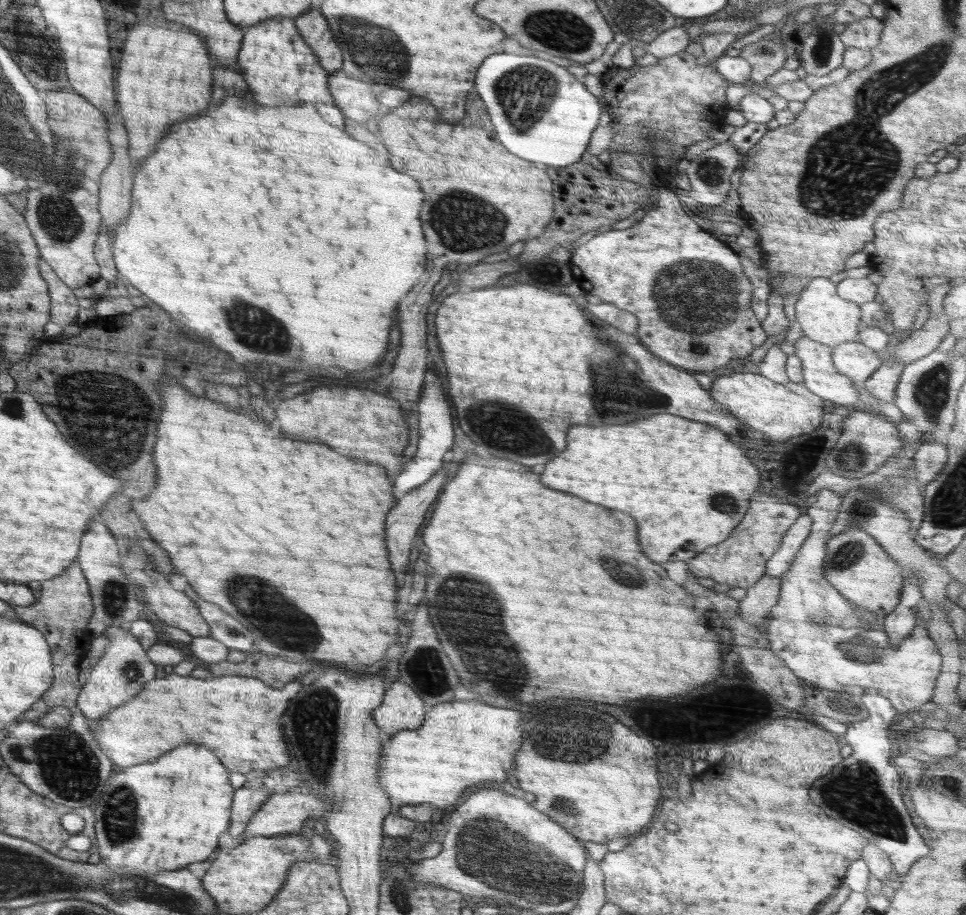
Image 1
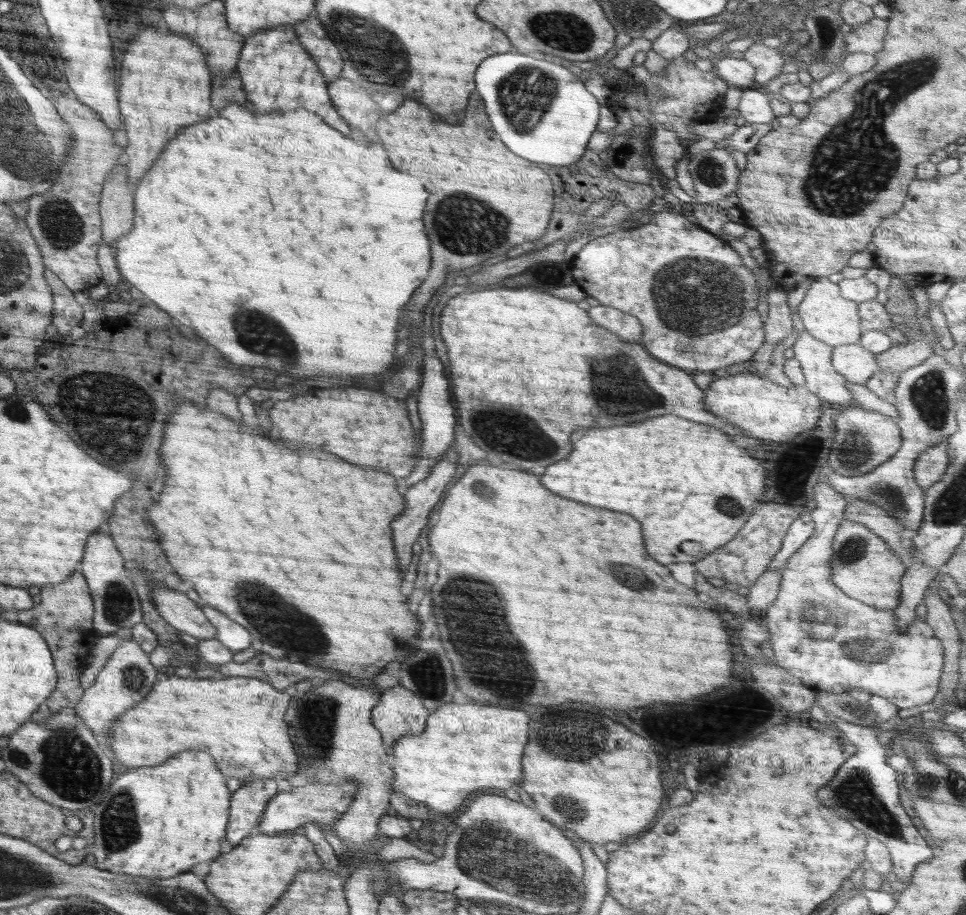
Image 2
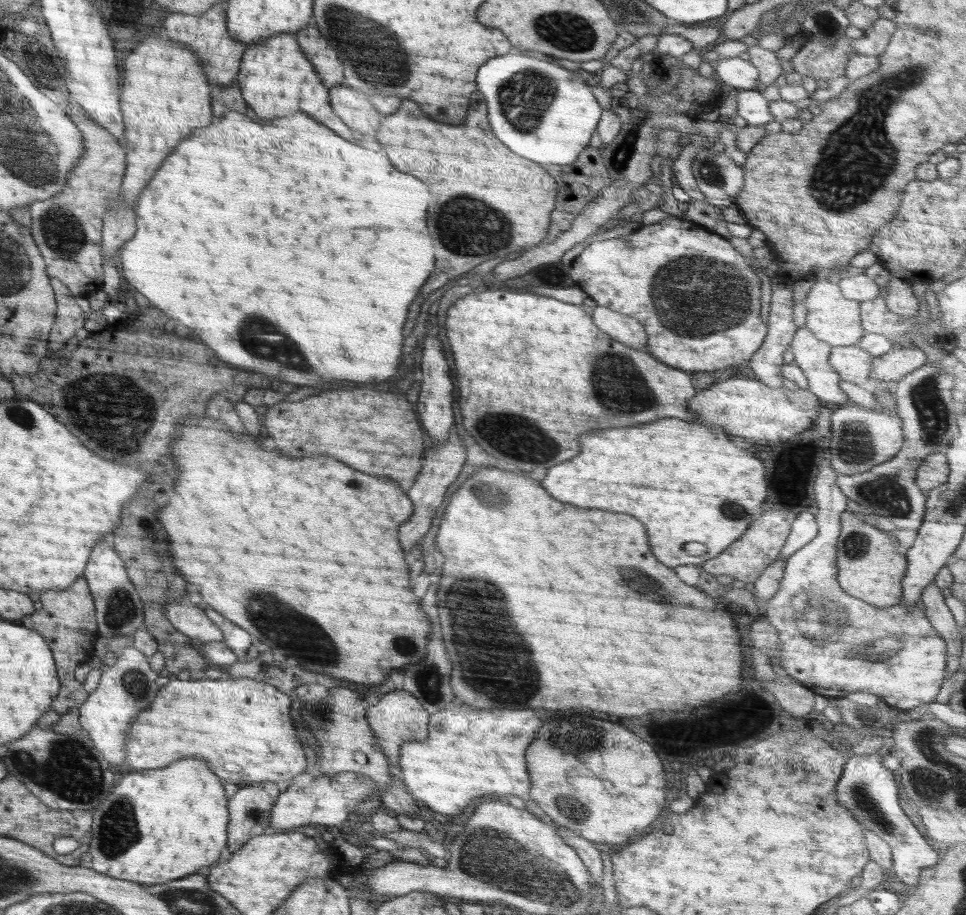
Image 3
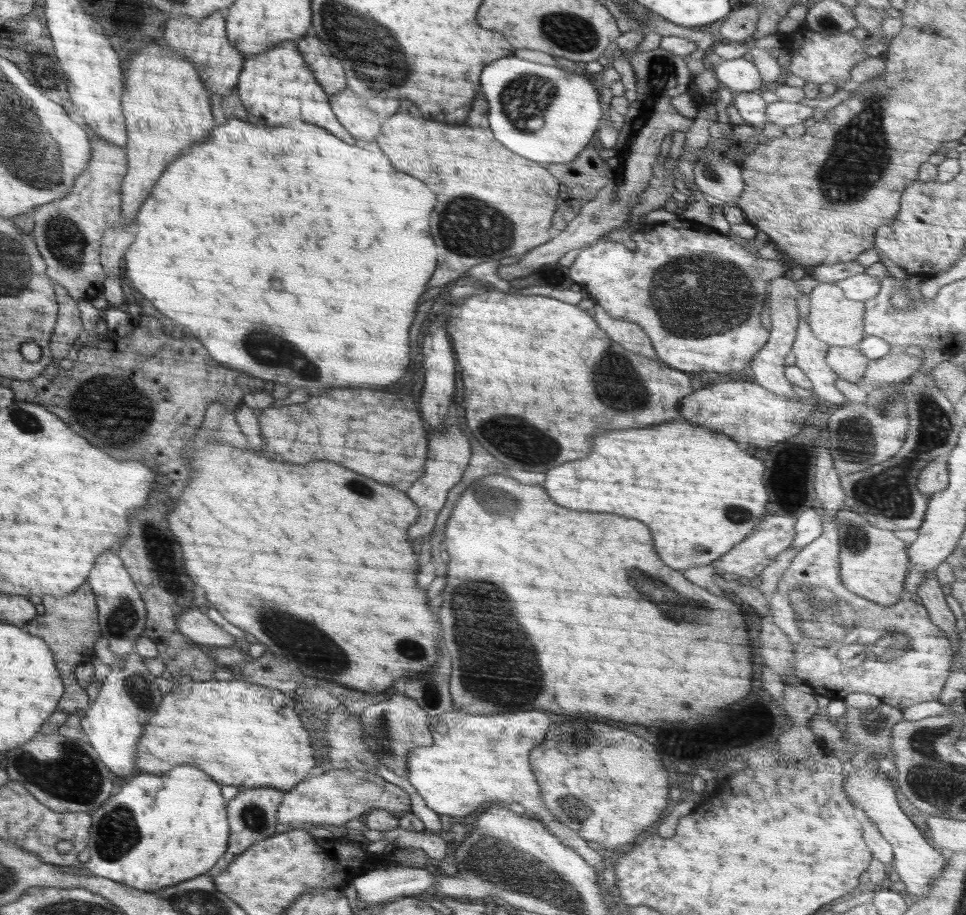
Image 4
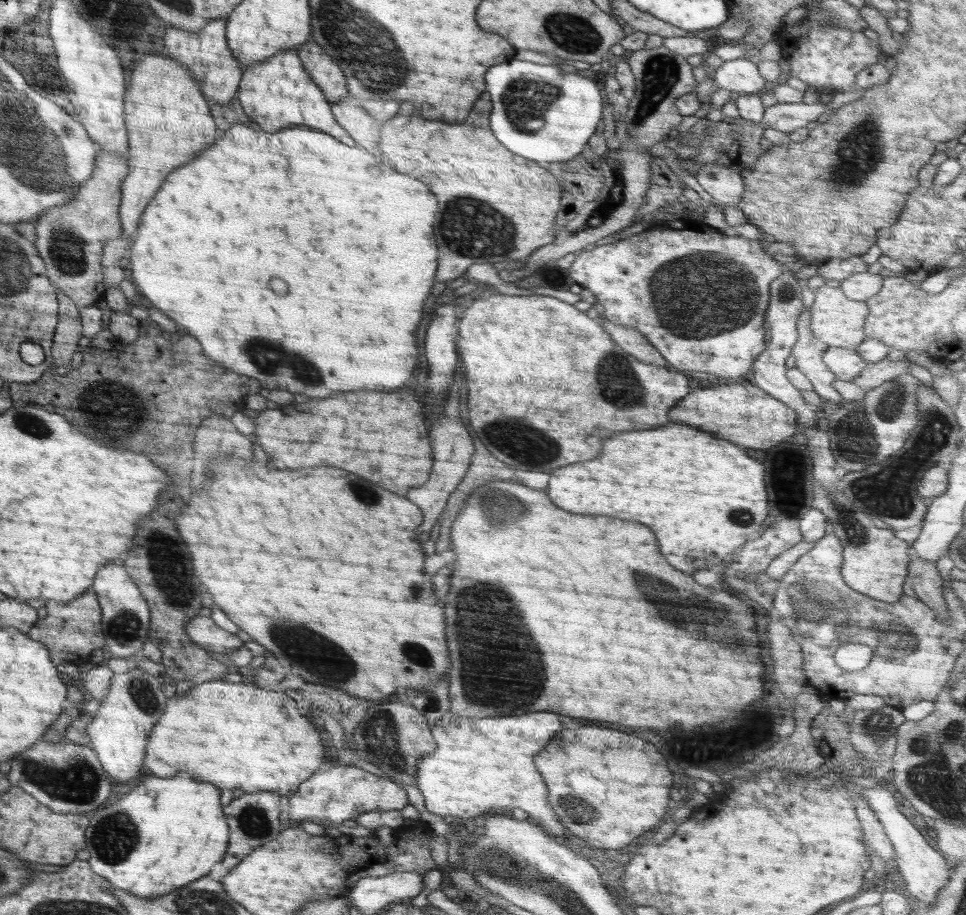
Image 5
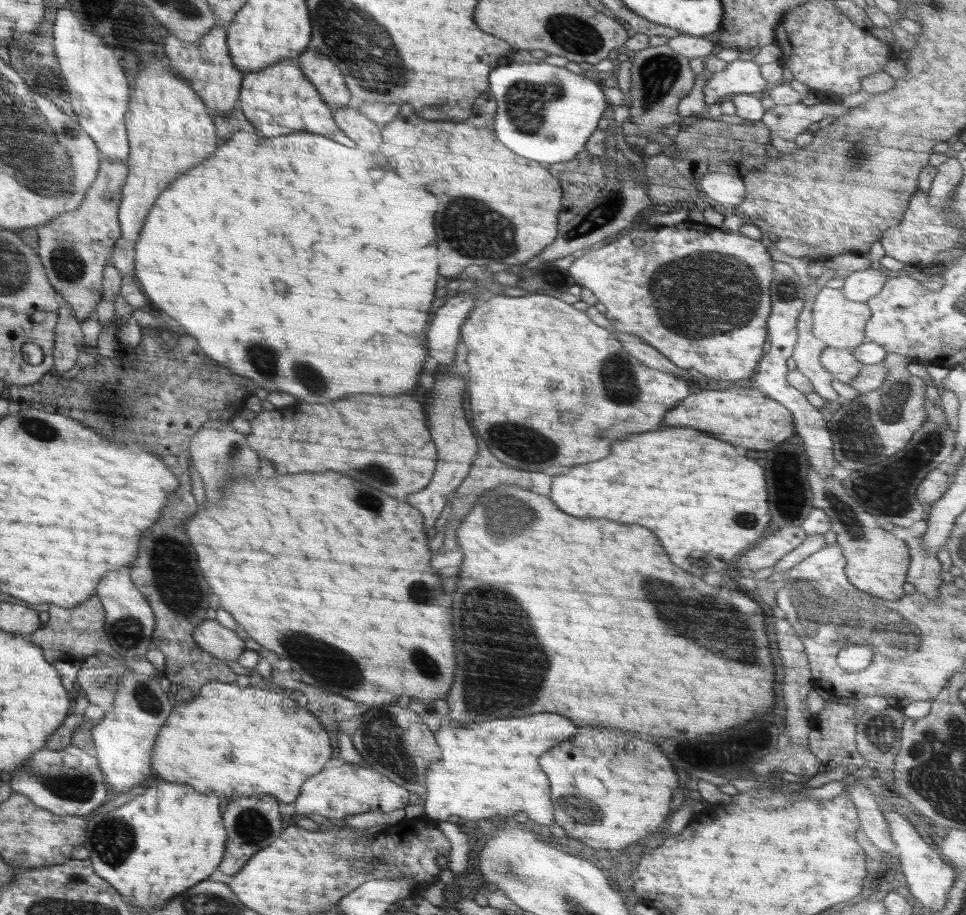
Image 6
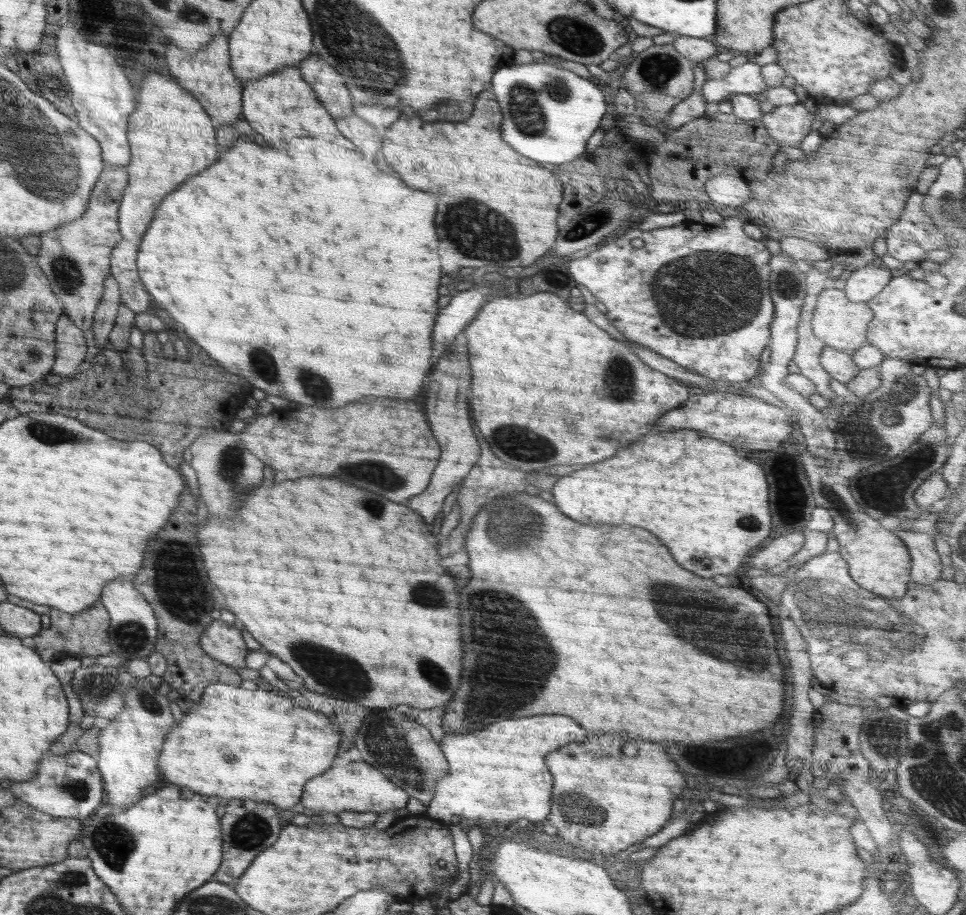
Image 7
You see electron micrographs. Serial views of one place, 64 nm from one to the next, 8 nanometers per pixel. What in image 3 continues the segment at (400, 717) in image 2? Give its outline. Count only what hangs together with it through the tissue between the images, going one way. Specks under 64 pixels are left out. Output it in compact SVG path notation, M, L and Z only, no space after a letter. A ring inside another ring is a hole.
M405 690L391 691L386 693L377 704L368 709L367 723L372 729L372 733L376 735L378 747L382 749L382 753L386 755L388 763L392 769L398 769L398 755L400 755L400 747L404 743L414 742L416 740L424 742L428 739L429 712L423 709L421 702L410 692Z

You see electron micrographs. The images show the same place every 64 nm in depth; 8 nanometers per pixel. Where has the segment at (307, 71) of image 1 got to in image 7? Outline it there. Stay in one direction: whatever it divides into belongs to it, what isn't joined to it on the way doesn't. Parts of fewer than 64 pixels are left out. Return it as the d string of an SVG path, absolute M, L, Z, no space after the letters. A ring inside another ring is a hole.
M287 66L275 72L276 74L267 74L266 78L262 76L244 82L242 95L242 117L250 124L254 124L252 128L264 140L270 140L270 142L266 142L268 146L278 148L283 140L289 141L290 138L296 136L296 138L324 138L328 142L346 146L348 150L354 150L354 143L351 140L346 140L346 137L340 134L335 125L335 119L316 100L315 92L302 78L299 68Z

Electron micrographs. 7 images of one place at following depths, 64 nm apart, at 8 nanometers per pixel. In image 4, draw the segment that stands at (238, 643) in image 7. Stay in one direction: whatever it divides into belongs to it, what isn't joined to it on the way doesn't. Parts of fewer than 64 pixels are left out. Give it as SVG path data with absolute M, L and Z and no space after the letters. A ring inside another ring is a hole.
M194 606L176 617L179 631L197 644L208 646L234 647L235 638L231 637L221 626L208 618L207 614L200 611L200 607Z

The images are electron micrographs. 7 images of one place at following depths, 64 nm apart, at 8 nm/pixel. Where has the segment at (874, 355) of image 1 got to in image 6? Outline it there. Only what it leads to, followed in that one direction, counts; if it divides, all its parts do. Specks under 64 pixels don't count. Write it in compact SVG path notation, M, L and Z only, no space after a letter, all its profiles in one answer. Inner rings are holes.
M826 347L820 355L822 366L832 374L833 378L849 384L849 382L858 376L863 367L861 362L855 359L850 349L838 349Z

